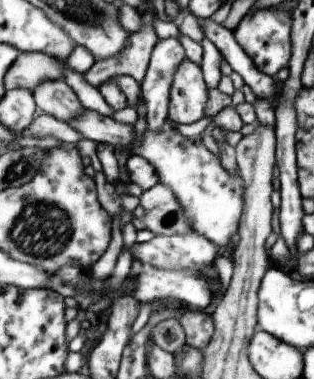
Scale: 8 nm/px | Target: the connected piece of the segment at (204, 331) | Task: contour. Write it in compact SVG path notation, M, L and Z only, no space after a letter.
M183 308L181 320L178 323L184 332L184 344L202 350L211 340L214 326L210 315L203 311Z

